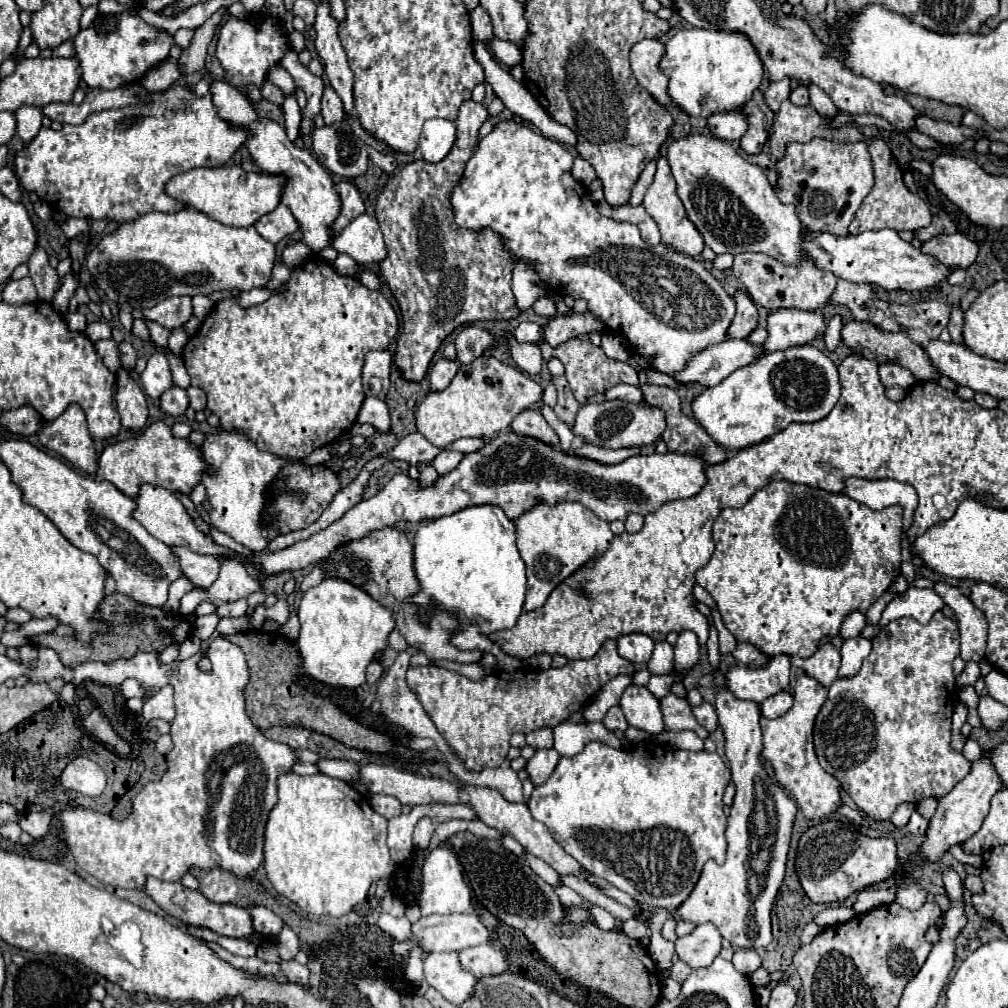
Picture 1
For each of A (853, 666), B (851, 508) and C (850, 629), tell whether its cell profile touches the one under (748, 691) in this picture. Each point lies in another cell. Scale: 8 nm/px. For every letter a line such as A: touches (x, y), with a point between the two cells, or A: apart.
A: apart
B: touches (780, 654)
C: apart

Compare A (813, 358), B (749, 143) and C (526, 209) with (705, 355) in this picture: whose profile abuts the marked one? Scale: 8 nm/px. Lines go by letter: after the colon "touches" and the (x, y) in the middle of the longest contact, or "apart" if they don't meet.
A: touches (732, 372)
B: apart
C: touches (699, 351)

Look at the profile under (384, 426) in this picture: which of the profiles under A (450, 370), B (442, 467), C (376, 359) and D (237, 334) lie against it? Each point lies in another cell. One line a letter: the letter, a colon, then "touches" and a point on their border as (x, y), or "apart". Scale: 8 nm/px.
A: apart
B: apart
C: touches (375, 396)
D: touches (360, 410)

